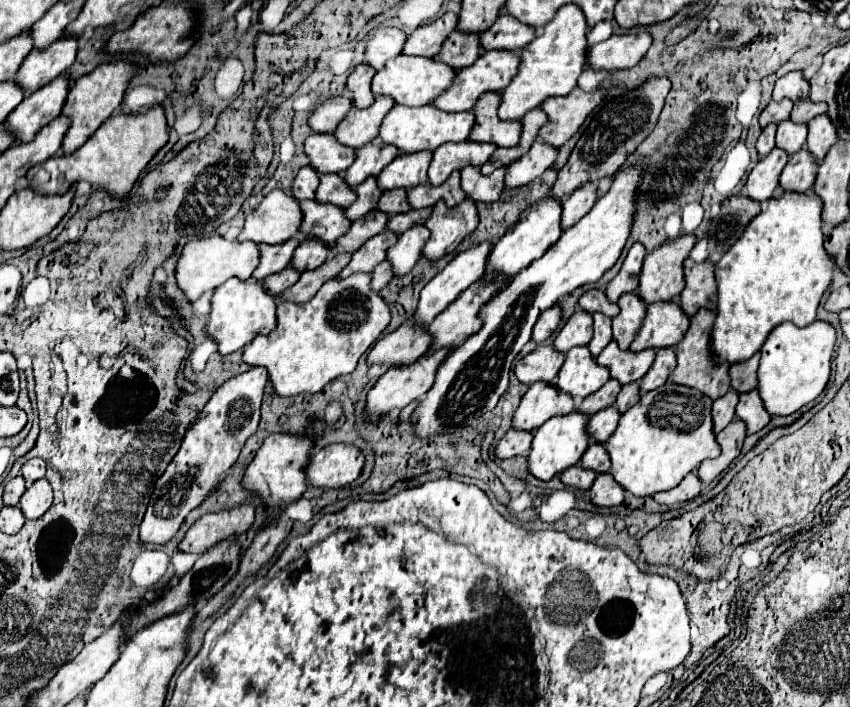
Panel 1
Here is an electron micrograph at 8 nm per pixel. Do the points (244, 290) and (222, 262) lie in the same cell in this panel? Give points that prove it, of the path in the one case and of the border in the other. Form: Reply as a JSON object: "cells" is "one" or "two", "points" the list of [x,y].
{"cells":"two","points":[[211,293],[228,281],[229,278],[246,280],[252,277]]}

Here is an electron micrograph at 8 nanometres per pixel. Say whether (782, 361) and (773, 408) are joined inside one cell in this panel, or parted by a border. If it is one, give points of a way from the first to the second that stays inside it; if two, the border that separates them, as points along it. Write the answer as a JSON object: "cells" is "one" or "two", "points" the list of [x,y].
{"cells":"one","points":[[783,385]]}

